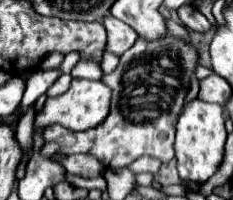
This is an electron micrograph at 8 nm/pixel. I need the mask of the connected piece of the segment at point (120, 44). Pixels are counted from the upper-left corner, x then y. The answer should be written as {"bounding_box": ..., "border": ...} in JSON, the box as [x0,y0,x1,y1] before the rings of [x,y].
{"bounding_box":[104,16,138,56],"border":[[[114,16],[104,18],[104,28],[106,28],[106,34],[108,34],[106,50],[116,54],[116,56],[122,56],[138,38],[130,26],[126,26],[124,22],[120,22]]]}

